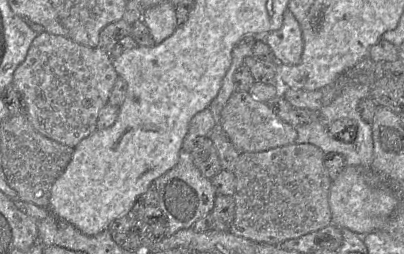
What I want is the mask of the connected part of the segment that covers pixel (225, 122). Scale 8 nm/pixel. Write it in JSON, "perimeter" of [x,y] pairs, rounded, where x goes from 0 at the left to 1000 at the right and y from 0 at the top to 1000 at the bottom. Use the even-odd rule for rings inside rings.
{"perimeter":[[[584,354],[547,437],[545,508],[564,539],[587,594],[649,598],[683,579],[728,567],[735,516],[718,488],[693,469],[661,406],[639,398],[616,362]]]}

